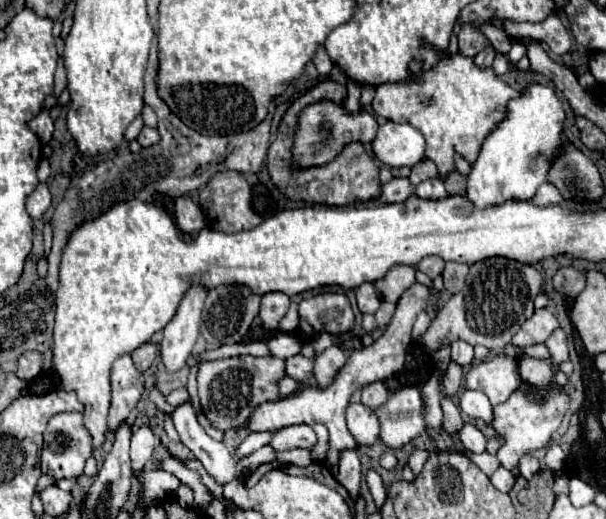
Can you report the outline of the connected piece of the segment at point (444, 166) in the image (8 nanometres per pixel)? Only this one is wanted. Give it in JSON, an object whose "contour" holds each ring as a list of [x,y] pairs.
{"contour":[[[460,51],[448,55],[440,53],[440,61],[424,69],[422,61],[410,63],[412,79],[398,83],[384,83],[376,87],[376,97],[372,109],[394,123],[410,123],[422,131],[426,139],[424,157],[434,161],[438,167],[438,177],[446,179],[456,167],[454,155],[462,155],[468,163],[474,163],[480,151],[482,139],[502,121],[506,113],[506,103],[518,95],[508,83],[504,83],[492,67],[478,67],[472,57]]]}

